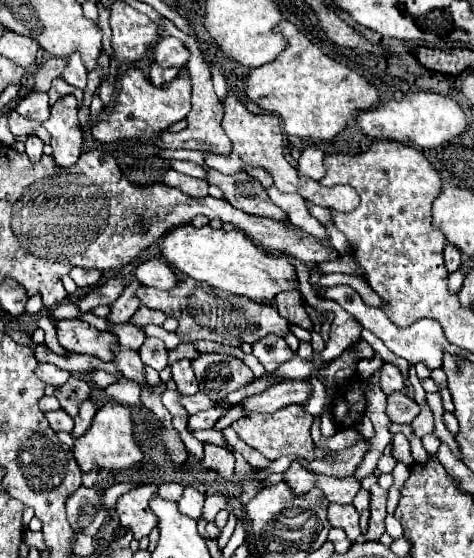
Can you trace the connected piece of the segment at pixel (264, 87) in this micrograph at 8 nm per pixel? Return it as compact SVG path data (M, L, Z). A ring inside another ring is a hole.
M283 20L277 30L285 34L287 48L273 62L251 70L245 94L255 100L261 110L275 112L289 136L331 140L347 126L353 114L371 110L379 104L375 100L377 90L365 76L323 54L313 42L307 42L295 24Z

